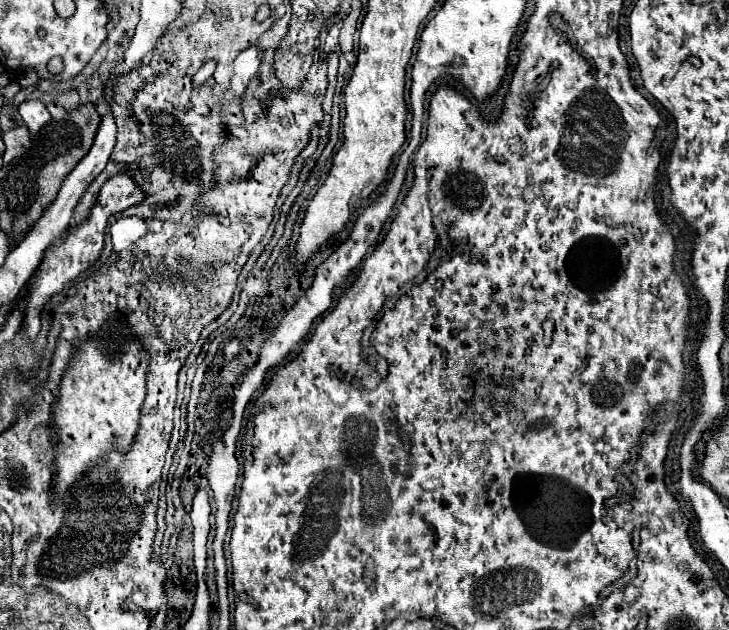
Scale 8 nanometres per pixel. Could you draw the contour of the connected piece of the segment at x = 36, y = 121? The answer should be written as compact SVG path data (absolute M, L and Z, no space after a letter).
M29 100L29 102L23 102L19 106L19 114L21 118L25 120L27 128L31 134L39 132L43 126L47 126L51 122L51 114L49 110L39 102L39 100Z

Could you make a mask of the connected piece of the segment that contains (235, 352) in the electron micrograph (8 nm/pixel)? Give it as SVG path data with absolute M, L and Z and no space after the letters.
M233 338L233 340L227 342L227 346L223 348L223 354L225 354L227 360L233 360L233 358L237 358L243 350L245 350L245 346L241 344L241 340L239 340L239 338Z

